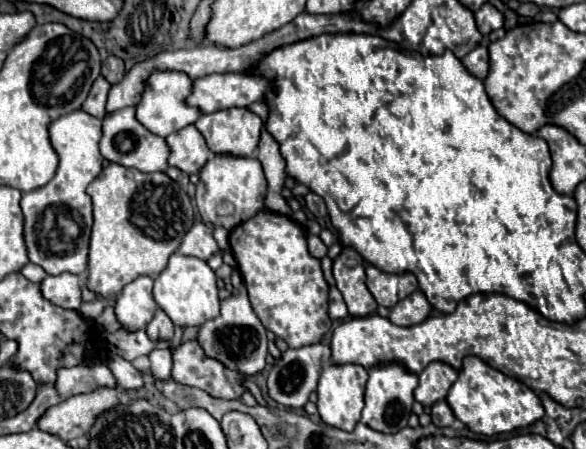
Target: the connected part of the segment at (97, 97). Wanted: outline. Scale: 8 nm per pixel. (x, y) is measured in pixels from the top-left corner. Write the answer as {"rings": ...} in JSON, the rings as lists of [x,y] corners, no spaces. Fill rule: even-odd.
{"rings":[[[99,75],[97,81],[93,83],[93,87],[91,87],[91,93],[89,93],[87,101],[83,103],[83,109],[87,113],[91,113],[93,117],[103,119],[105,117],[105,103],[107,103],[109,89],[111,89],[111,85],[107,83],[107,79],[103,75]]]}

